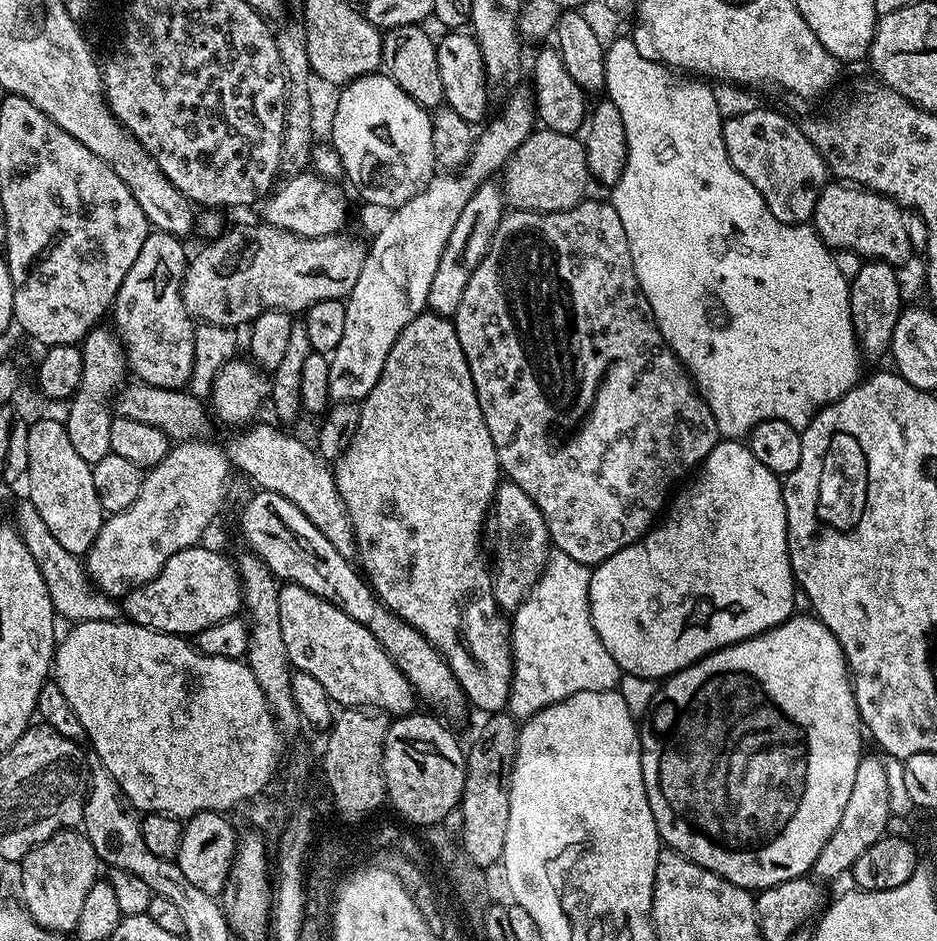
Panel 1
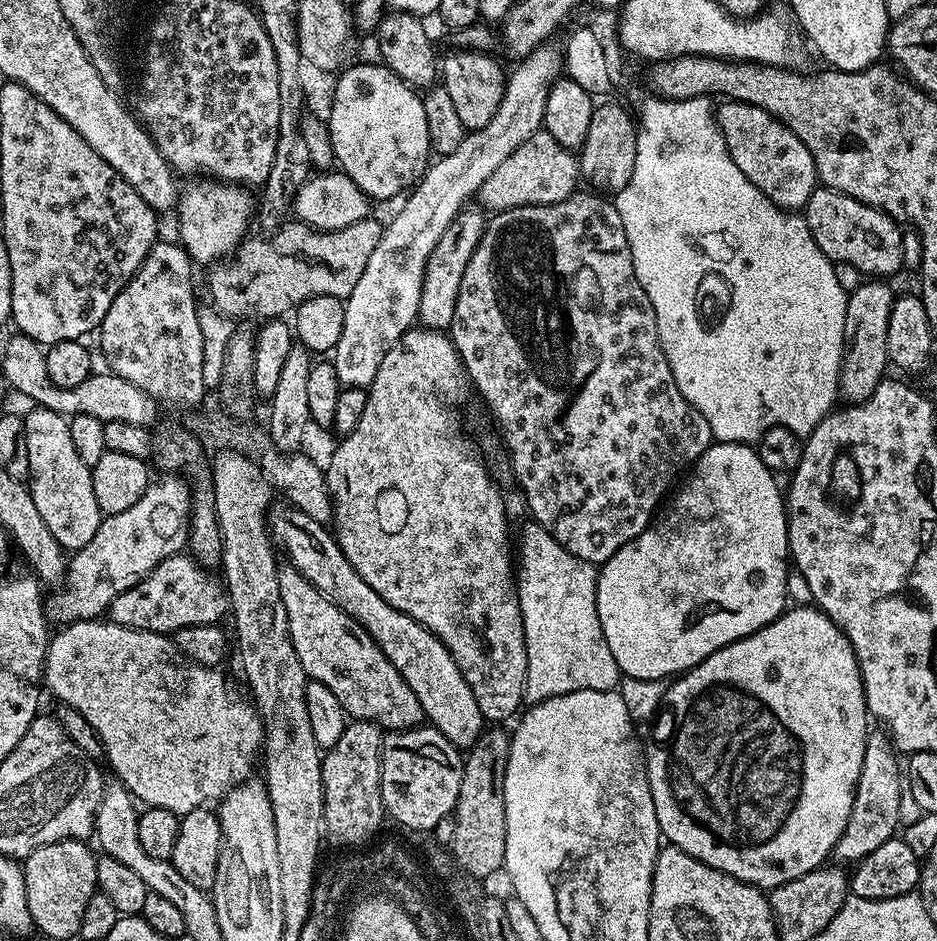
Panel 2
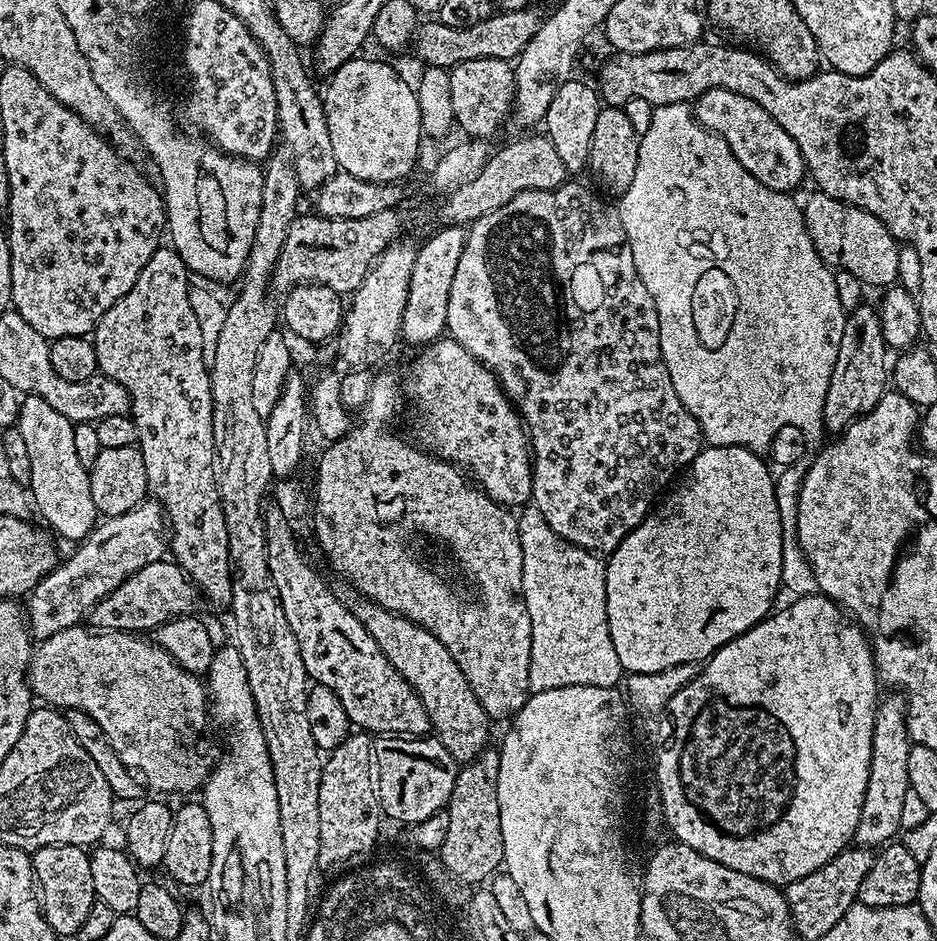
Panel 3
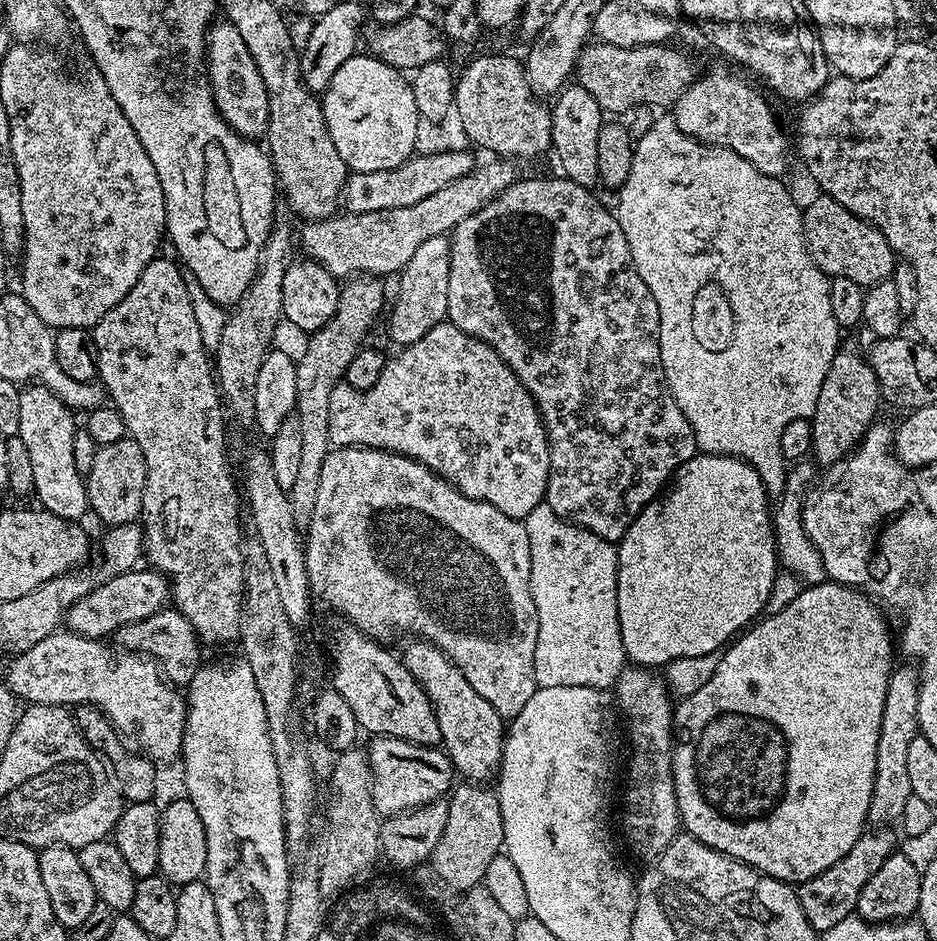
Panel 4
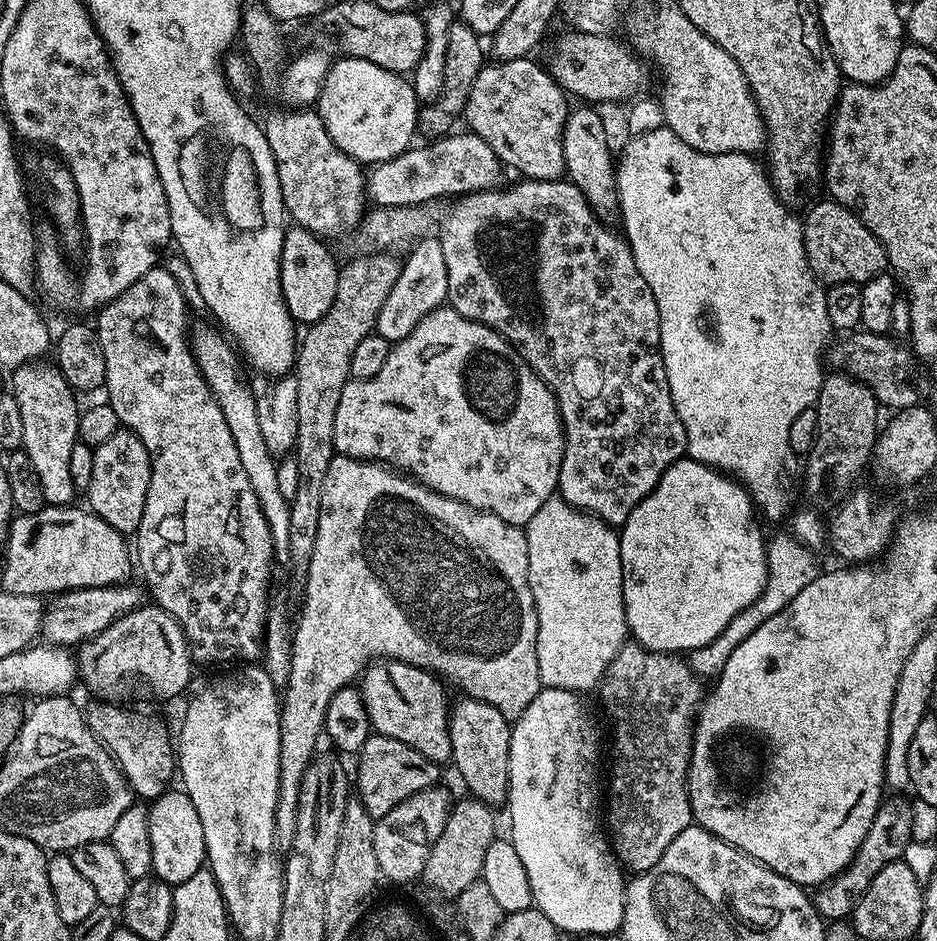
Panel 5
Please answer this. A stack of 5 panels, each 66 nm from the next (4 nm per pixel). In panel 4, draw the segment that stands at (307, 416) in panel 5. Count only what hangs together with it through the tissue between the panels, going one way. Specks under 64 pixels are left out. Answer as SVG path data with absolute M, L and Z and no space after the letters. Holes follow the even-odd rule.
M364 274L352 278L341 287L338 298L338 310L334 310L334 318L326 322L317 332L307 337L308 345L304 348L304 357L296 360L298 374L298 394L294 418L300 423L302 430L302 455L298 466L298 475L294 486L290 486L290 510L294 510L294 522L302 530L310 526L310 518L314 518L314 506L318 502L318 489L322 483L322 462L326 462L332 448L330 442L330 394L334 394L334 386L338 386L346 374L346 366L354 359L354 354L365 343L364 338L372 328L372 323L380 316L383 306L384 288L379 279Z

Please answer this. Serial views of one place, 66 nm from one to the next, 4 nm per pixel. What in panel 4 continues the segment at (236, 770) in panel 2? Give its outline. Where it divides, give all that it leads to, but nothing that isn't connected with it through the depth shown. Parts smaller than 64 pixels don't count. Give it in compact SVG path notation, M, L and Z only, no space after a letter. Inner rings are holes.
M57 630L38 646L19 653L8 668L8 689L21 701L46 706L93 704L101 708L121 736L137 744L153 762L181 755L188 705L166 679L159 663L138 652L107 648L104 640L91 640L77 632Z

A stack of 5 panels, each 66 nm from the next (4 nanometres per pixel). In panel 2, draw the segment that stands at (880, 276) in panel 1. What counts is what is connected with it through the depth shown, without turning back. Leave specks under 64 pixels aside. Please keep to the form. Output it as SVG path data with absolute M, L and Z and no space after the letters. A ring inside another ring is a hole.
M880 278L865 279L858 290L848 293L846 302L847 340L840 367L839 399L848 404L861 404L885 379L887 368L890 368L886 350L886 330L890 326L890 310L894 299L891 283Z

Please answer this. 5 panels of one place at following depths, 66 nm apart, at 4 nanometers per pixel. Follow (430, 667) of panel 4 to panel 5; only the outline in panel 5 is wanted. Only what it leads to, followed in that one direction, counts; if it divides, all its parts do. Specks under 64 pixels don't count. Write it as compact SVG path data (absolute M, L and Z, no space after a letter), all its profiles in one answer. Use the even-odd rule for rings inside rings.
M460 698L460 701L451 705L448 713L448 729L450 730L450 746L452 747L451 767L456 767L458 775L464 779L475 799L489 806L503 805L508 798L508 755L510 754L510 734L512 724L494 706L481 700Z

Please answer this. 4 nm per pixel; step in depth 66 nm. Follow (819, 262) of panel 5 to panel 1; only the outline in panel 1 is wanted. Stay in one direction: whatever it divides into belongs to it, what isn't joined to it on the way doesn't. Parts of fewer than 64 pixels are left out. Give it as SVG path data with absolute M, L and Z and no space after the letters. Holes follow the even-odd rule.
M828 182L820 189L818 202L812 211L811 225L815 228L820 239L833 250L845 248L856 252L861 258L869 260L885 260L887 264L901 266L914 256L910 237L906 234L903 221L904 212L895 200L884 196L880 192L872 192L868 188L862 188L859 184L847 182Z

